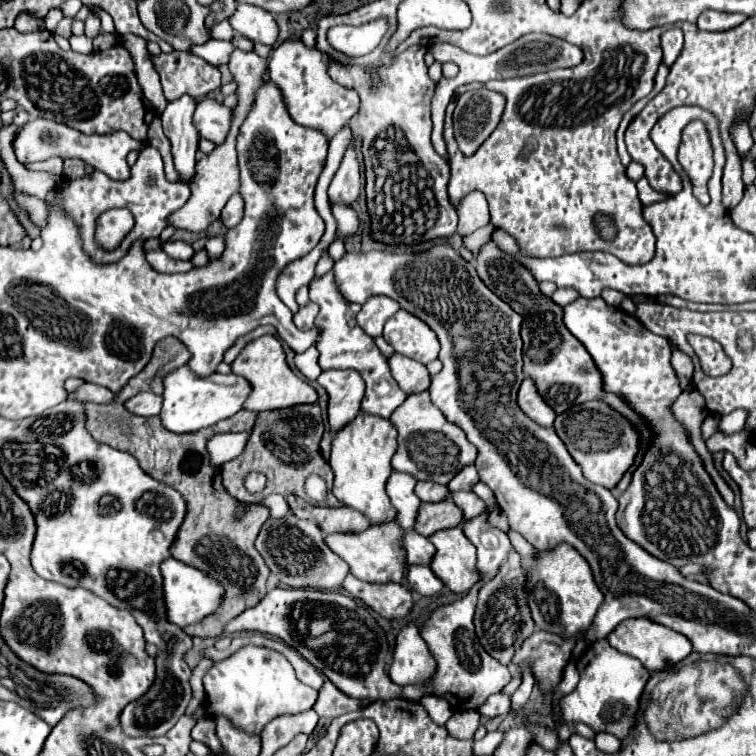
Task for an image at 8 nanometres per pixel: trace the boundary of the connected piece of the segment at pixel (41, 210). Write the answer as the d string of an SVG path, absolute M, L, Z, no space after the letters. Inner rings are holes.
M14 192L14 202L28 214L30 222L44 230L48 224L48 208L44 200L38 200L36 196L26 196L24 192Z

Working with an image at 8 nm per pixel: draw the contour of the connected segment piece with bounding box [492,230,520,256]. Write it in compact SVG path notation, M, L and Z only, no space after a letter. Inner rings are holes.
M494 230L492 238L494 238L494 244L498 244L498 248L500 248L502 252L508 252L508 254L512 254L512 256L520 254L520 250L518 250L518 244L516 244L516 240L514 240L514 236L510 236L508 232Z

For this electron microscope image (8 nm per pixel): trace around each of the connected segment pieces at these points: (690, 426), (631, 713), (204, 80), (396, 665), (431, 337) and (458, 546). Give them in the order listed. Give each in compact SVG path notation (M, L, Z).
M684 390L684 392L680 394L680 398L672 404L672 414L674 414L674 418L676 418L682 426L686 426L688 436L690 436L690 442L692 442L694 450L698 452L698 456L700 456L704 468L706 468L712 476L716 476L716 470L710 466L710 464L712 464L712 454L708 452L704 440L700 438L700 424L702 424L704 418L706 418L702 394L698 394L696 390Z
M598 640L576 660L580 672L578 686L562 698L562 718L566 722L584 722L594 732L610 732L624 740L634 726L638 700L646 680L652 676L642 662L614 650L606 640Z
M174 50L172 54L152 56L152 60L154 60L154 66L162 78L162 86L166 90L168 102L180 98L182 94L190 94L190 96L194 96L194 100L202 100L202 98L206 98L208 92L220 88L220 70L190 52L176 52Z
M414 624L402 626L396 636L396 648L388 670L390 680L394 684L406 686L430 678L434 670L434 658L430 656L426 642L418 634L418 628Z
M400 310L384 326L386 342L402 356L428 364L438 358L440 344L434 332L414 314Z
M462 528L440 530L430 536L430 542L436 548L436 554L430 562L432 572L448 586L452 592L468 592L478 580L476 570L476 548L464 536Z

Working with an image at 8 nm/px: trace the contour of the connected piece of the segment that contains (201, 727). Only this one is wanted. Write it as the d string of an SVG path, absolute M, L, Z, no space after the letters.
M202 718L202 720L198 720L198 724L192 728L191 736L193 740L206 744L212 752L220 754L220 752L222 752L222 746L220 746L220 742L218 742L218 738L216 738L214 728L216 728L216 724L214 724L212 718Z

